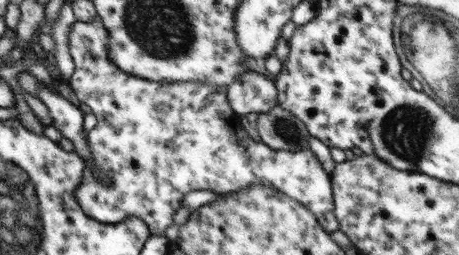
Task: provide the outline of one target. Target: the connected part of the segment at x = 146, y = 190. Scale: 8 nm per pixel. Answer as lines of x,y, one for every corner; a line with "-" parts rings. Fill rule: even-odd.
95,16
89,23
76,21
74,26
71,27
71,32
69,32
69,51
74,61
74,72
70,77
70,86
75,92
75,95
80,99
80,102
86,103
91,107
97,119
97,124
94,128
87,132
90,155
94,158
92,159
92,164
89,164
84,169
81,183
79,188
76,189
76,200
83,213
87,213
89,217
97,219
100,222
120,222
127,216
135,216
141,218
149,226
149,233
151,233
151,235
159,236
165,235
167,228
171,227
173,224
173,215
175,215
175,212
181,207
182,199
190,191
211,190
215,193
226,194
248,188
248,186
261,184
267,188
273,188
279,192
283,192
286,196
303,204
313,213
316,220
323,226
325,231
331,233
339,230
340,225
334,212
335,204
330,173
323,170
321,163
317,160
317,156
315,156
310,149
296,152
274,150
266,143
262,143
261,140
254,142
250,139
251,135
249,135
244,129
243,123
241,123
241,116
233,111
227,99
228,86
206,84
196,81
180,81
180,83
156,82
137,77
130,73
125,73
125,71
117,67
117,64
114,64
110,60
108,56
107,38
109,38
109,33
105,31
102,19
99,16
-
94,167
98,167
98,169
110,179
110,184
105,185
98,180

